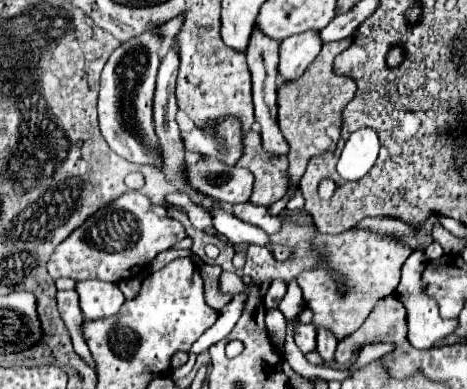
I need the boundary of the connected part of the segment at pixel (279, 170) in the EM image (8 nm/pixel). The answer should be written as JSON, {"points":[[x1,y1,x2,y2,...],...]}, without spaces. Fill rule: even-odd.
{"points":[[249,132,244,138,243,155,238,165,251,170,255,176,255,188,251,204,271,206,287,192,287,158,273,158,261,146,261,136]]}

